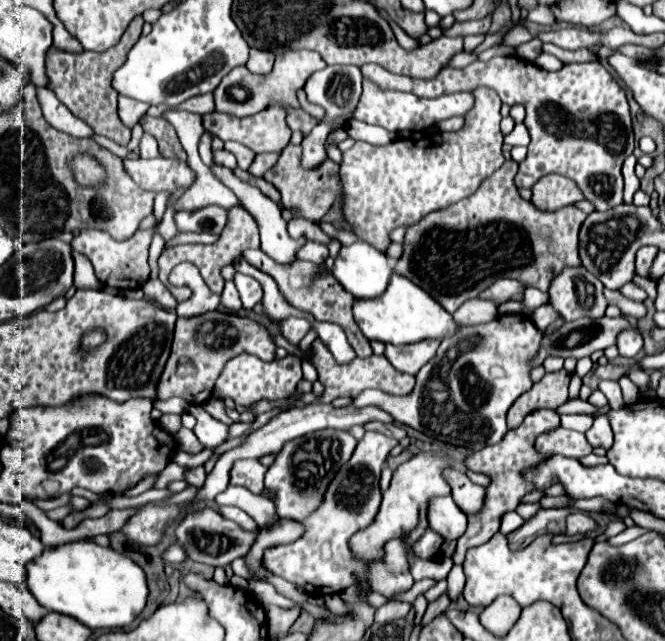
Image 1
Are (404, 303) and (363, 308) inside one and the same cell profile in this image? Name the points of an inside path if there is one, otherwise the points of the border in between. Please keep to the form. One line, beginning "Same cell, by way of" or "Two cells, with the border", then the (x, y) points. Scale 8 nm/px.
Same cell, by way of (382, 322)

